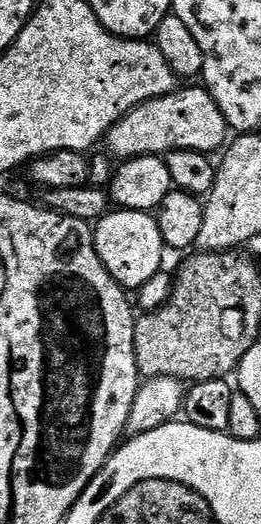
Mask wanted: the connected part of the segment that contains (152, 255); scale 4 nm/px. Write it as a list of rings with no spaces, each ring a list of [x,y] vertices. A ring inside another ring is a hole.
[[[118,209],[106,213],[93,226],[94,246],[104,263],[104,267],[116,279],[116,283],[127,291],[136,291],[152,275],[163,272],[162,253],[167,247],[162,241],[157,216],[131,209]]]

